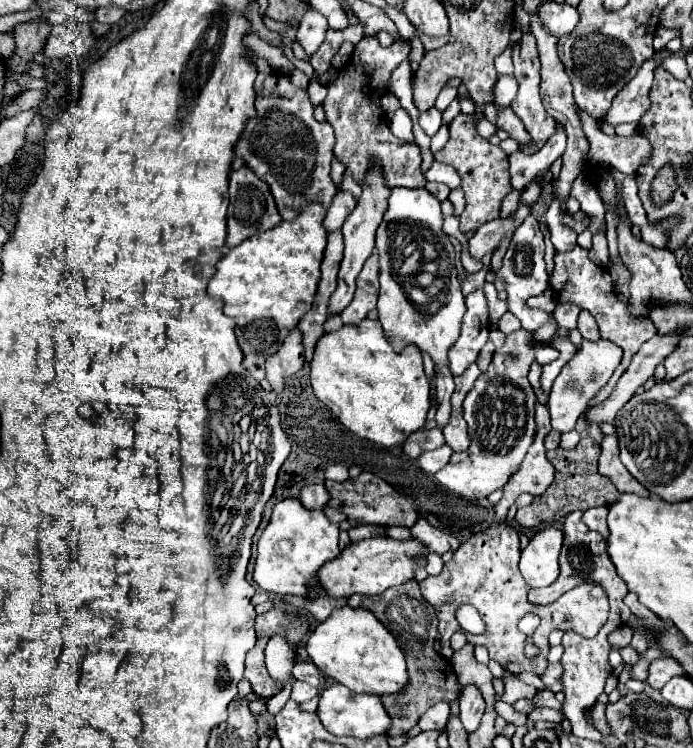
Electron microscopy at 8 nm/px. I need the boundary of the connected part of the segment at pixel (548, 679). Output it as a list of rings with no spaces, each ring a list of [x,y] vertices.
[[[552,663],[552,665],[548,665],[546,673],[542,675],[542,681],[544,681],[546,685],[554,685],[554,683],[560,681],[560,677],[562,677],[562,665]]]

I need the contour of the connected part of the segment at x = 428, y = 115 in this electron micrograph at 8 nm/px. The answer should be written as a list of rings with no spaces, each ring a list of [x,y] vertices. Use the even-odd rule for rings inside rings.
[[[428,109],[428,111],[420,113],[420,127],[424,129],[424,133],[428,137],[436,135],[440,125],[442,125],[442,113],[438,109]]]

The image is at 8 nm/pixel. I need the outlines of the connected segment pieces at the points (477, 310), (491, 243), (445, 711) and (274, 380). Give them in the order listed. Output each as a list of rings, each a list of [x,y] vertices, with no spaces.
[[[474,291],[466,297],[466,313],[464,325],[460,331],[458,341],[450,347],[448,359],[452,375],[462,375],[468,365],[472,365],[480,353],[480,349],[488,341],[488,311],[486,311],[486,297],[482,291]]]
[[[520,205],[518,213],[514,215],[514,219],[494,219],[494,221],[488,221],[486,225],[478,227],[472,237],[468,239],[468,245],[470,245],[470,253],[474,259],[482,259],[486,253],[492,253],[496,249],[496,245],[500,243],[500,239],[508,233],[508,231],[516,231],[518,225],[526,219],[526,215],[530,213],[528,207]]]
[[[436,703],[434,707],[430,707],[422,717],[418,727],[422,731],[430,731],[430,729],[444,729],[450,717],[450,705],[448,703]]]
[[[298,325],[290,331],[286,341],[278,347],[278,351],[266,357],[266,379],[272,385],[274,393],[284,389],[286,377],[298,373],[304,365],[304,345],[302,345],[302,331]]]

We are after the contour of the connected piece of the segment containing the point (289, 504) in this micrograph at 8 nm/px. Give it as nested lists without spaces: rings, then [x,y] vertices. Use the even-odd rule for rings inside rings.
[[[308,485],[298,499],[284,499],[274,505],[272,519],[258,541],[258,557],[254,567],[254,581],[274,595],[302,595],[318,585],[318,569],[338,557],[338,525],[330,523],[324,507],[330,495],[324,485]],[[302,501],[302,503],[300,503]],[[306,505],[306,507],[304,507]],[[314,509],[314,511],[310,511]]]

